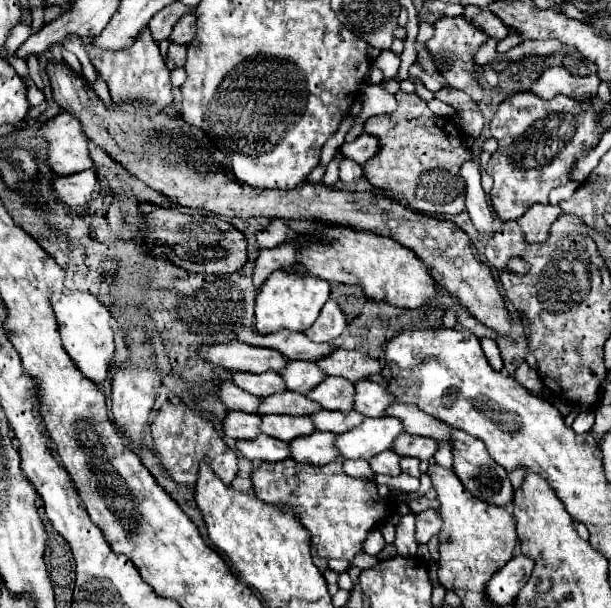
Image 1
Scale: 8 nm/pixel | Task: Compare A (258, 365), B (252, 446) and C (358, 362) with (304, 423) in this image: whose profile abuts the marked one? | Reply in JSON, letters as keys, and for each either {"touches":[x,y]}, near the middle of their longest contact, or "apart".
{"A":"apart","B":{"touches":[276,437]},"C":"apart"}

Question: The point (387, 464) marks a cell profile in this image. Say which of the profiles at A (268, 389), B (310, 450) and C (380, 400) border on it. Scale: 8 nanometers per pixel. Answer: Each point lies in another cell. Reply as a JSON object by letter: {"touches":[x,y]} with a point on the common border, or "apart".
{"A":"apart","B":"apart","C":"apart"}

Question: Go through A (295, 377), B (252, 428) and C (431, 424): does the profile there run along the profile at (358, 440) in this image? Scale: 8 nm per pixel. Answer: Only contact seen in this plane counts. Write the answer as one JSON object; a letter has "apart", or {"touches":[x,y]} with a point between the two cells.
{"A":"apart","B":"apart","C":{"touches":[399,419]}}

